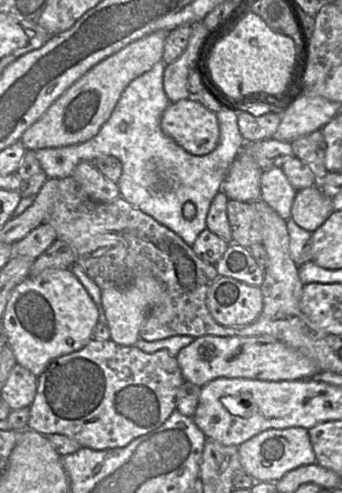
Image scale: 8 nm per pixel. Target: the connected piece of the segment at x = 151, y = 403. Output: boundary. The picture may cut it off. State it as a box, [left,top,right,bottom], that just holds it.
[27,337,185,450]

